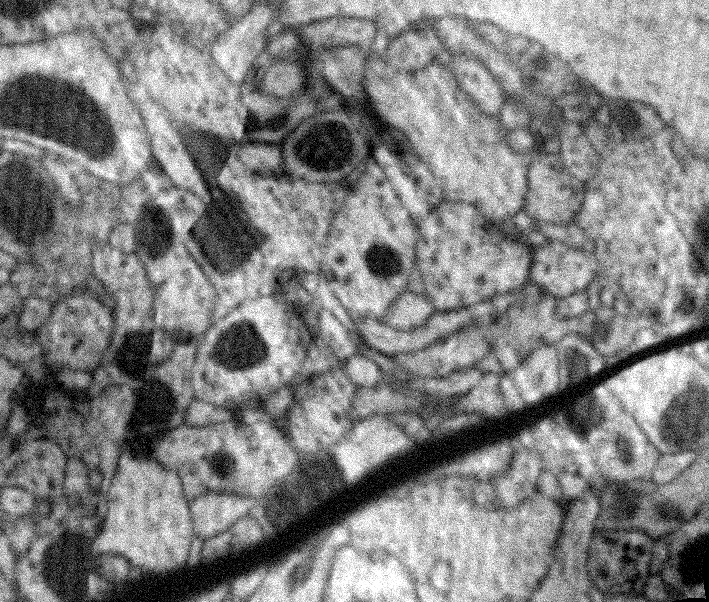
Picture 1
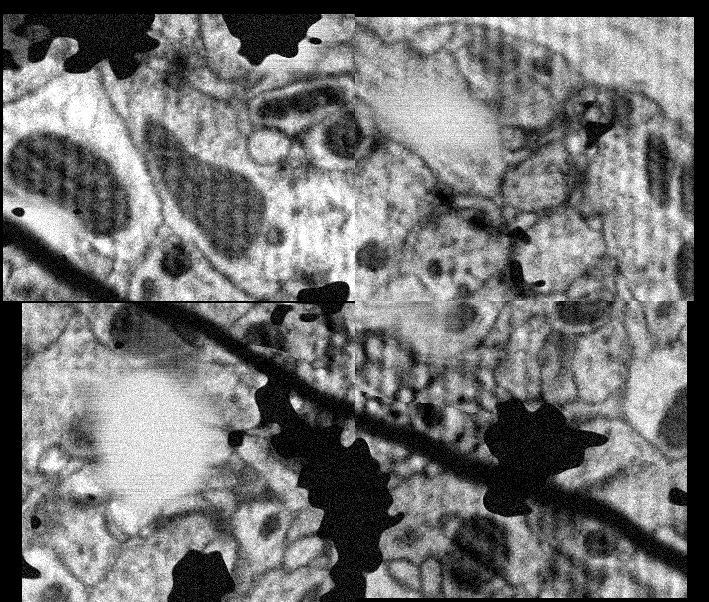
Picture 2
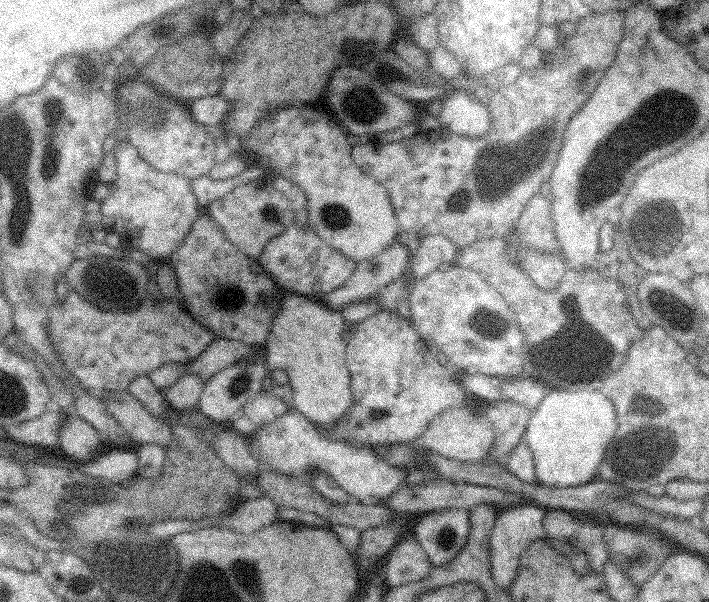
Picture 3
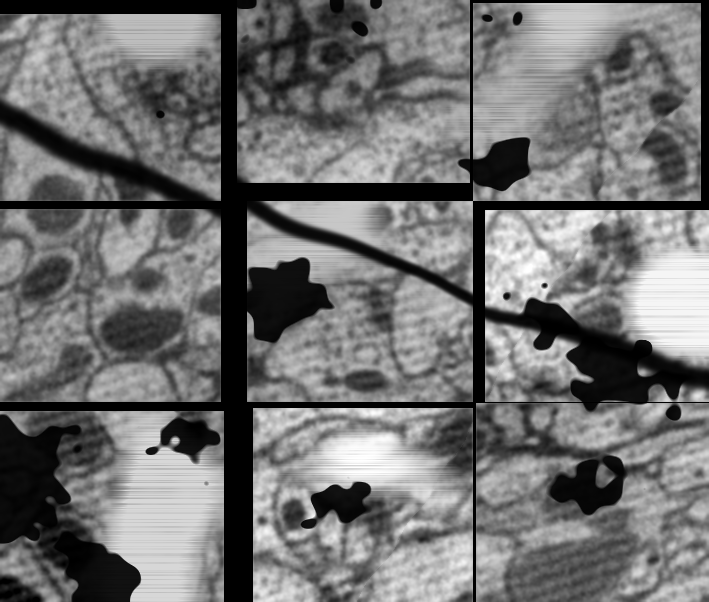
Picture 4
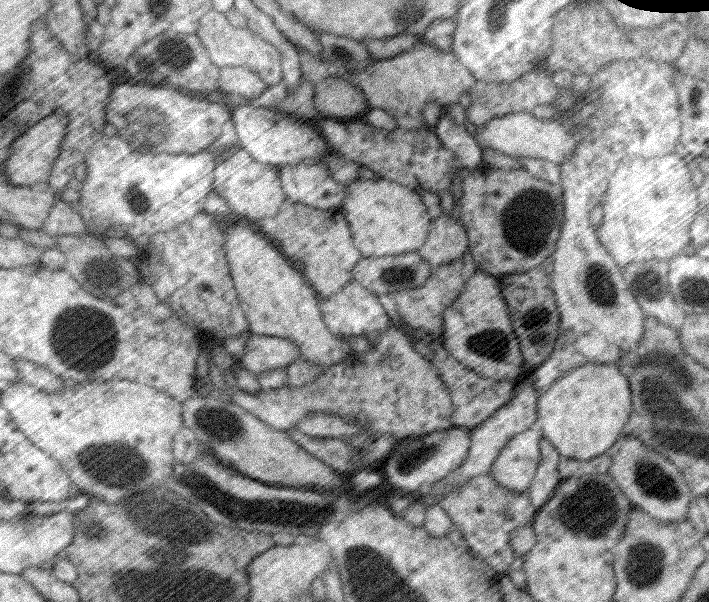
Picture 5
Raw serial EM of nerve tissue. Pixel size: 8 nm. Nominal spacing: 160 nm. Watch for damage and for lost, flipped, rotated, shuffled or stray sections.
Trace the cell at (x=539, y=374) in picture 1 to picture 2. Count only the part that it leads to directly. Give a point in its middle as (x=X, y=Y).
(x=519, y=371)

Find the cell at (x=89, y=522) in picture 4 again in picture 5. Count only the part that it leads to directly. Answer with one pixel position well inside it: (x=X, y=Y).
(x=655, y=562)

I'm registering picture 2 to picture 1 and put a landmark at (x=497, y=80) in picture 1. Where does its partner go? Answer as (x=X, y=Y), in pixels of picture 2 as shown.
(x=500, y=82)

